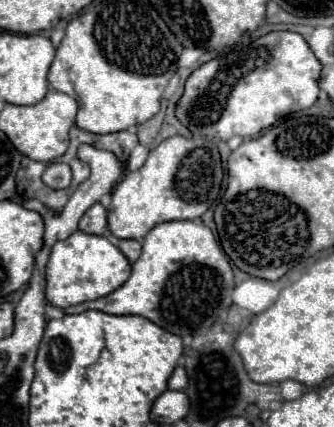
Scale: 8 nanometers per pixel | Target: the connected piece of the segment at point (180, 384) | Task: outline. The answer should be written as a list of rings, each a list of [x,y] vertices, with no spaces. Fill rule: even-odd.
[[[177,367],[173,371],[173,375],[169,377],[169,389],[177,389],[177,391],[183,391],[187,387],[187,371],[183,367]]]

